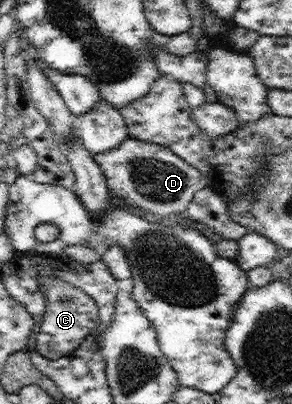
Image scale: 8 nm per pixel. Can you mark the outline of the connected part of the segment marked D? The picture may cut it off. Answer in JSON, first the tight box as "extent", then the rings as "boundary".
{"extent":[93,137,207,217],"boundary":[[[127,137],[106,153],[94,153],[93,160],[104,172],[110,192],[126,205],[140,207],[158,217],[169,213],[184,214],[194,194],[207,186],[203,172],[178,157],[169,148],[139,139]]]}

